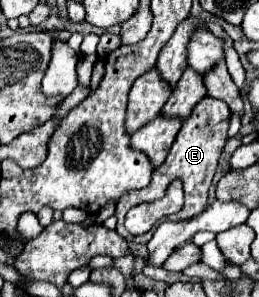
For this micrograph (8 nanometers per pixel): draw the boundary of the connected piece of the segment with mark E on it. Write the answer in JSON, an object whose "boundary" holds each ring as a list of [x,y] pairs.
{"boundary":[[[205,96],[195,108],[193,108],[193,112],[191,112],[191,116],[183,122],[183,126],[181,126],[181,130],[179,130],[179,134],[177,134],[177,138],[175,138],[175,142],[173,142],[173,148],[171,148],[171,152],[169,152],[169,156],[167,156],[167,160],[161,164],[161,168],[157,168],[155,172],[153,172],[153,178],[151,178],[151,182],[149,182],[149,186],[143,188],[143,190],[135,190],[135,192],[129,192],[129,194],[125,194],[121,200],[119,200],[119,204],[117,204],[117,208],[115,208],[115,216],[117,216],[117,220],[119,220],[119,224],[117,224],[117,232],[127,240],[127,242],[135,242],[141,244],[147,244],[153,236],[154,231],[152,231],[152,235],[141,235],[141,237],[134,236],[133,234],[129,234],[127,232],[127,228],[123,226],[123,220],[125,220],[125,216],[133,206],[139,206],[139,204],[143,204],[143,202],[153,202],[153,200],[157,200],[157,198],[163,198],[163,194],[165,194],[165,190],[167,190],[167,186],[173,182],[173,180],[181,180],[183,182],[183,190],[185,190],[185,206],[183,206],[183,210],[177,214],[177,218],[171,221],[183,221],[189,220],[189,218],[193,218],[193,216],[197,216],[197,214],[201,214],[201,210],[205,210],[205,206],[207,206],[207,194],[209,194],[209,186],[211,186],[211,180],[213,180],[213,176],[215,176],[215,168],[217,168],[217,160],[219,160],[219,156],[221,156],[221,152],[223,152],[223,148],[225,148],[225,142],[227,142],[227,130],[229,130],[229,118],[231,118],[231,110],[229,110],[229,106],[225,104],[225,102],[221,102],[221,100],[215,100],[215,98],[211,98],[211,96]]]}

